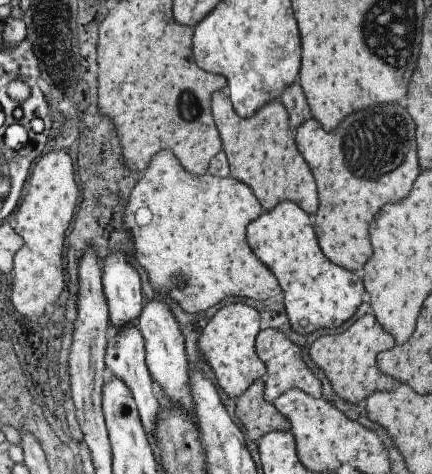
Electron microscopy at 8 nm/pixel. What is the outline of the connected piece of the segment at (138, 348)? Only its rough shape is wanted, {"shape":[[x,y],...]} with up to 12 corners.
{"shape":[[127,323],[107,342],[103,361],[130,391],[151,441],[159,407],[143,338]]}

